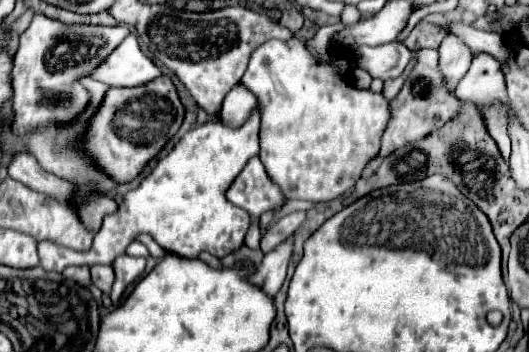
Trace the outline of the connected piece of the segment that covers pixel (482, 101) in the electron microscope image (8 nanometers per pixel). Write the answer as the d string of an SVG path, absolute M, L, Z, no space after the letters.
M475 54L469 72L459 80L455 94L463 102L471 102L473 106L495 106L505 104L509 106L507 86L503 78L501 64L491 54Z

